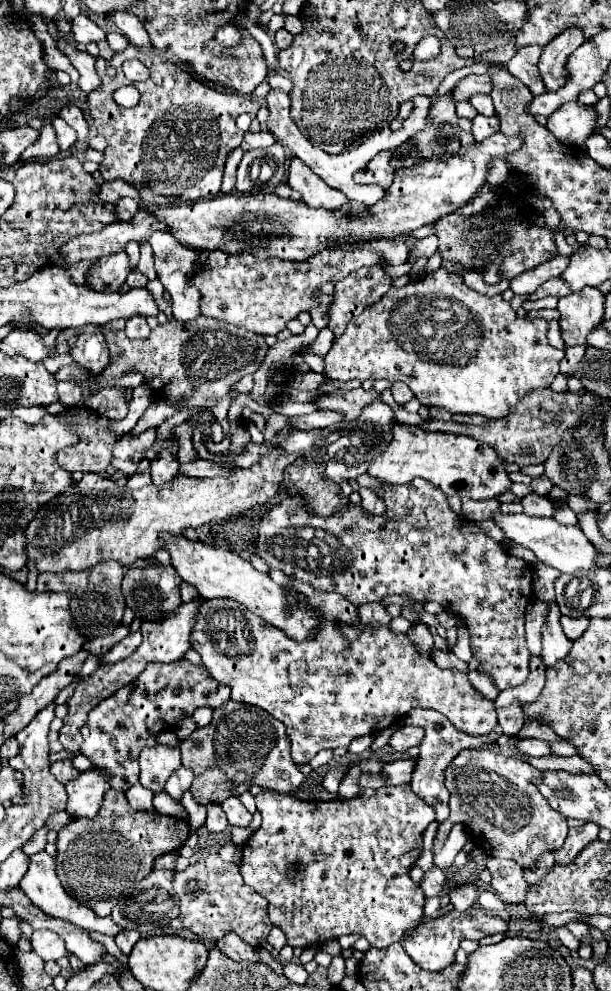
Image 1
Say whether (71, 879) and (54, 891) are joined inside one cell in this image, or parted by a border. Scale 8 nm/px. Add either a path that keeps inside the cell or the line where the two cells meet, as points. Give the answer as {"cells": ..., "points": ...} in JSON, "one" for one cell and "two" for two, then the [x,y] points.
{"cells":"two","points":[[55,857],[57,875],[62,881],[62,886],[64,886],[66,892],[69,892],[71,897],[81,901],[88,908],[93,908],[96,911]]}

